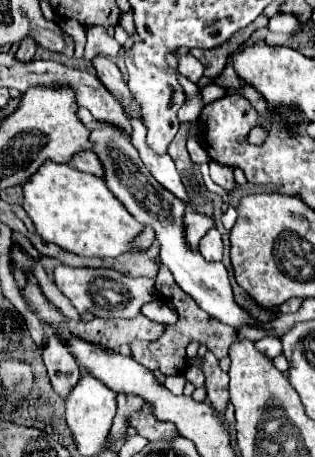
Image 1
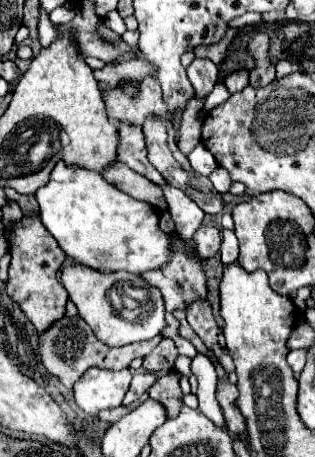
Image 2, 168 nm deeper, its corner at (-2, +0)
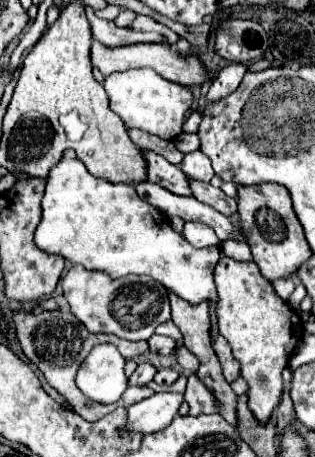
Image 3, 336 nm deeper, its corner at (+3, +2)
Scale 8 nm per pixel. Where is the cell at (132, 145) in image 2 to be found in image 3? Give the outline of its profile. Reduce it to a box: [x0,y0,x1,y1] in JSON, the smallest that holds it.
[142,150,190,196]

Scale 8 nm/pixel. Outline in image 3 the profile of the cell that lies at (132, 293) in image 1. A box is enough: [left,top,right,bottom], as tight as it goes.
[62,266,170,340]

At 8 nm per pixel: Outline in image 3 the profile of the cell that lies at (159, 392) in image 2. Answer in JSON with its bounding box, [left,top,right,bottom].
[14,310,152,422]

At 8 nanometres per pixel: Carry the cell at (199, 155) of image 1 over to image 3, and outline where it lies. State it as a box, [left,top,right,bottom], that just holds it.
[180,150,214,182]

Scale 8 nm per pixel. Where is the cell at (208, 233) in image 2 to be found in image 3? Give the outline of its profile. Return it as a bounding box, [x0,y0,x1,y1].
[182,222,220,248]

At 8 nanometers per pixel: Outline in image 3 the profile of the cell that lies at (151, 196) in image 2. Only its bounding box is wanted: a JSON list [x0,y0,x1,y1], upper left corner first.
[134,180,244,240]

